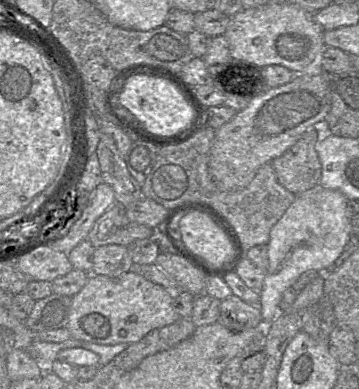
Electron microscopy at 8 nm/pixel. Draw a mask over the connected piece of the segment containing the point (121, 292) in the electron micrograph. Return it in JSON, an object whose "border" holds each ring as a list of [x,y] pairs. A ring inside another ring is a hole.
{"border":[[[130,270],[116,277],[90,274],[83,288],[72,296],[67,329],[71,338],[80,341],[102,345],[132,344],[141,340],[151,331],[170,325],[179,318],[180,316],[174,308],[173,291],[169,291]]]}

